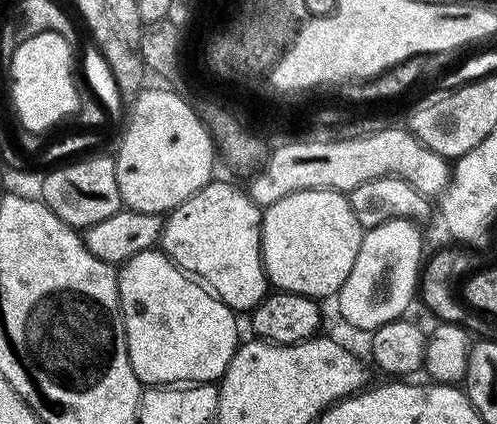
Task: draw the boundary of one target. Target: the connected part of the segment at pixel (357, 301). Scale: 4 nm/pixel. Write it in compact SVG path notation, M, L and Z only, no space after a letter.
M391 218L377 226L369 226L363 231L358 260L354 260L354 268L350 268L350 276L346 276L346 284L340 289L341 316L357 328L376 330L382 324L390 324L390 320L405 317L409 313L408 305L418 294L418 279L425 257L424 238L415 221L410 218Z

